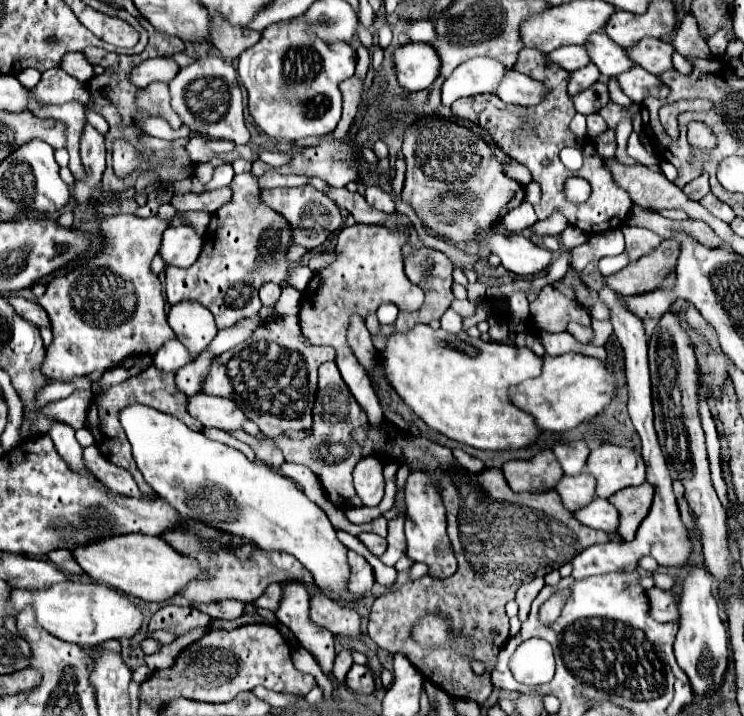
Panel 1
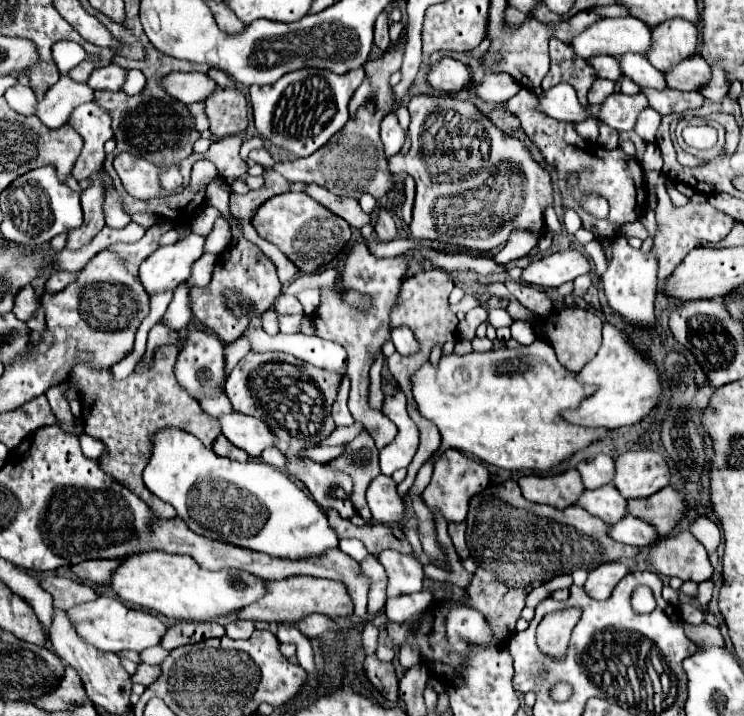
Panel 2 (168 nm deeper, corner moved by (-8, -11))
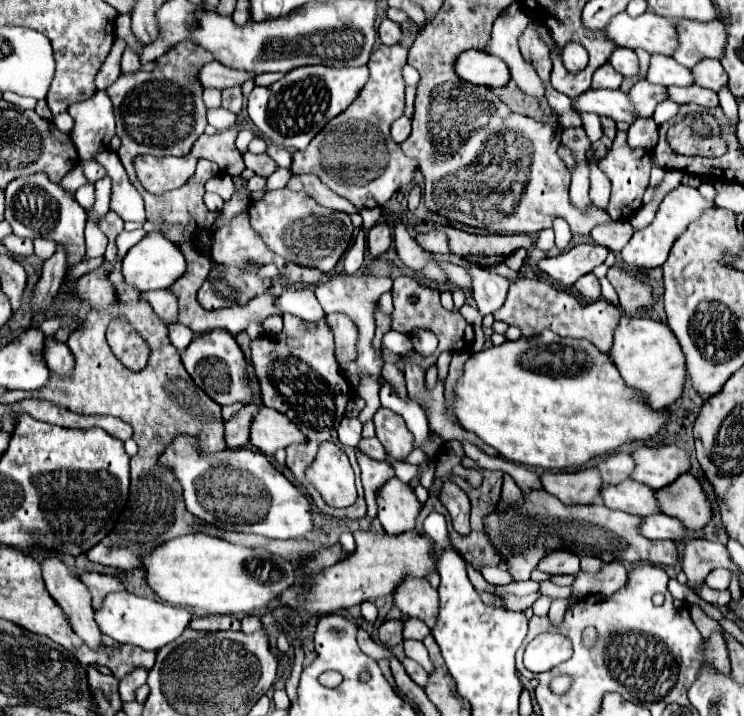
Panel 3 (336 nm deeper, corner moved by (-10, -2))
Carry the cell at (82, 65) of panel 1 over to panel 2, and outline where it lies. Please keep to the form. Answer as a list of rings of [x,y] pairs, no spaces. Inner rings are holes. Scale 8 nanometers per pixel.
[[[107,65],[93,69],[93,73],[87,79],[87,85],[93,89],[109,89],[109,91],[119,91],[125,81],[125,69],[117,65]]]

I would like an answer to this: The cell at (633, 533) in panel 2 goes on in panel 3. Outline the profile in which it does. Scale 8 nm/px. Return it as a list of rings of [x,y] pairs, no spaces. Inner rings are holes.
[[[665,514],[647,516],[643,518],[643,526],[641,526],[641,534],[653,540],[685,540],[687,532],[689,530],[683,526],[683,522]]]

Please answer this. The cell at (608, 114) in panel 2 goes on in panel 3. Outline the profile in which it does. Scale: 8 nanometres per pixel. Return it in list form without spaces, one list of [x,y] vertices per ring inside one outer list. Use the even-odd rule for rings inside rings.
[[[641,80],[631,88],[629,96],[631,96],[631,102],[639,116],[653,116],[655,106],[659,102],[667,100],[667,88],[651,84],[647,80]]]

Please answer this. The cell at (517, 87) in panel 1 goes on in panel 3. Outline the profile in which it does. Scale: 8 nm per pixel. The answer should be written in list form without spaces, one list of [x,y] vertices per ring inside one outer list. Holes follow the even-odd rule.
[[[587,90],[573,100],[573,108],[581,112],[595,112],[599,116],[609,116],[615,122],[623,120],[633,124],[637,120],[631,100],[621,90]]]

